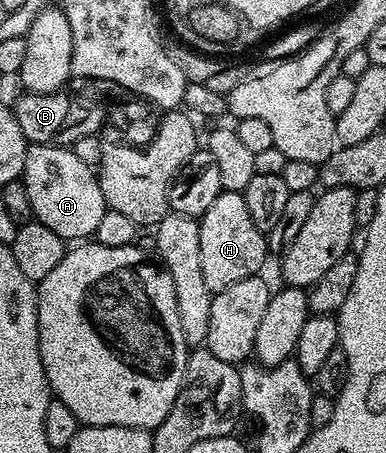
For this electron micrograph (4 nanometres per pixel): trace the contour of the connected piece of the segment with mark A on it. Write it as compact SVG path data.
M29 144L22 179L26 186L26 195L30 197L32 215L39 223L50 226L50 230L54 230L54 234L58 234L65 242L84 242L95 237L98 222L106 211L100 178L97 169L86 166L86 162L78 159L78 154L74 154L71 147L59 144Z

